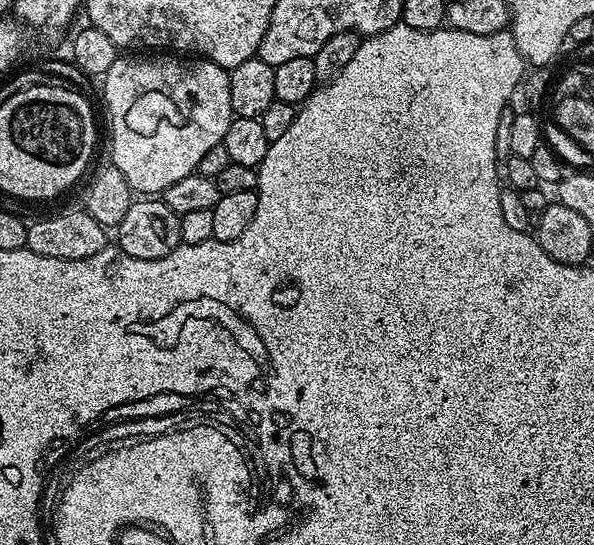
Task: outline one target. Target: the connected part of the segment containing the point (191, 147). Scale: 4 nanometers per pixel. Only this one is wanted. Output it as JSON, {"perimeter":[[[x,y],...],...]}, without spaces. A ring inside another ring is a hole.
{"perimeter":[[[174,54],[119,55],[101,81],[102,96],[110,111],[109,159],[128,178],[131,189],[138,194],[161,194],[168,186],[197,172],[200,158],[221,144],[228,134],[230,121],[235,119],[232,102],[228,98],[230,74],[227,69],[210,60],[179,58]]]}

